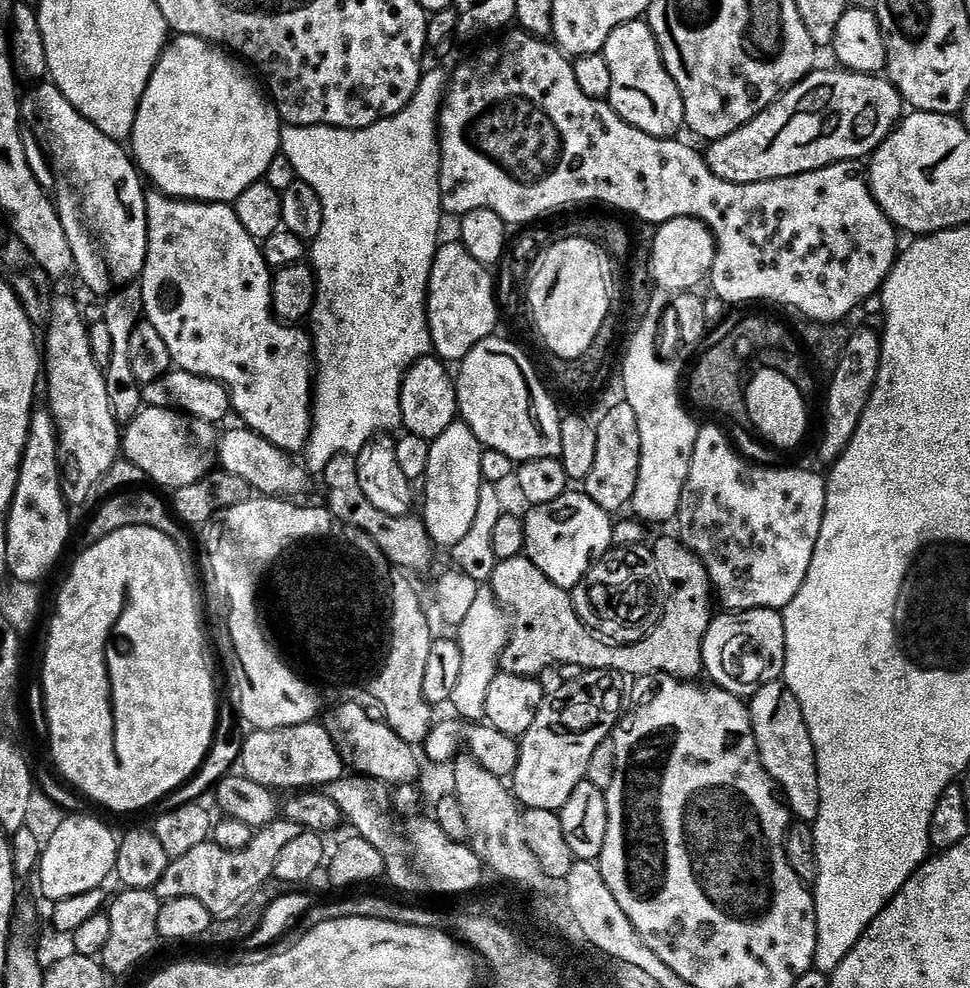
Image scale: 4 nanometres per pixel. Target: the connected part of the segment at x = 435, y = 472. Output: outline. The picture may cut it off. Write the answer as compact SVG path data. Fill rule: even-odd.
M451 424L430 444L430 462L422 481L424 512L422 519L433 545L449 550L462 542L478 514L480 492L485 483L482 478L482 445L468 425Z

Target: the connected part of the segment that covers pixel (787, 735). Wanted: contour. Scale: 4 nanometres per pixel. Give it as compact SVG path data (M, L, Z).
M783 679L771 680L750 698L750 711L760 761L782 793L789 813L795 819L815 821L820 801L816 751L798 698Z

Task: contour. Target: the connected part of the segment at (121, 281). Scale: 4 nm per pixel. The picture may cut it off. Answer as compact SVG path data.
M40 82L32 86L32 89L25 96L22 96L19 106L19 119L38 138L40 149L44 151L44 155L48 158L48 165L52 168L52 180L54 185L56 184L54 201L57 214L60 216L62 230L65 231L66 242L70 246L70 254L72 255L71 267L76 267L76 272L80 275L81 282L92 292L109 291L108 293L111 293L113 290L119 290L131 285L139 277L140 273L143 272L146 254L148 253L148 197L146 195L146 188L140 185L142 176L138 171L137 165L134 163L133 157L130 155L129 149L121 141L114 140L102 130L98 130L98 126L94 126L77 108L70 106L70 102L64 97L62 90L58 90L56 85L51 82Z

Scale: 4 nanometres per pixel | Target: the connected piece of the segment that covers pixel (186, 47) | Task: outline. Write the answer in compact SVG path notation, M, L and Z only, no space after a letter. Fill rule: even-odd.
M177 35L165 43L164 51L160 53L160 60L156 63L156 69L152 72L152 76L144 88L144 93L141 94L137 103L136 121L132 123L130 137L130 152L138 165L139 171L147 179L149 176L156 183L153 185L165 196L193 202L234 202L242 194L242 190L246 190L250 185L257 183L267 173L270 162L280 152L281 125L278 123L261 85L255 79L252 81L239 66L241 67L227 51L221 50L217 45L210 44L207 40L197 36Z

